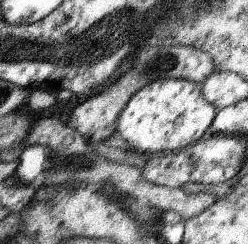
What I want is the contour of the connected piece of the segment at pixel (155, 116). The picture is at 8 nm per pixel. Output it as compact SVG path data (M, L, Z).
M180 78L153 81L130 98L117 119L116 131L139 153L169 153L195 144L211 127L217 110L202 95L201 85Z

